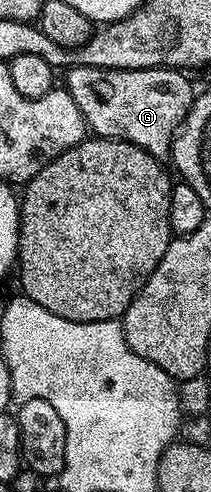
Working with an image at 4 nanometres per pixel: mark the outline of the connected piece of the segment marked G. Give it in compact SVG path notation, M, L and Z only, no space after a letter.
M82 68L68 69L64 73L63 87L75 98L79 114L83 114L85 127L94 137L111 140L130 140L147 154L165 158L172 153L173 138L187 118L195 99L193 84L184 71L176 68Z

